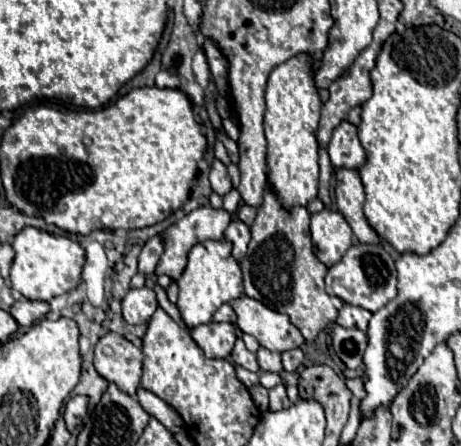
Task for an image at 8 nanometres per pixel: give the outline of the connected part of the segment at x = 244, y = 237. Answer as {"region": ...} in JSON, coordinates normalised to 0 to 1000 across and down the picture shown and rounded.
{"region":[[[508,491],[508,496],[495,504],[495,513],[486,518],[486,536],[503,545],[508,581],[512,581],[512,585],[525,585],[529,572],[534,572],[538,540],[542,540],[542,513],[538,513],[525,496]]]}

